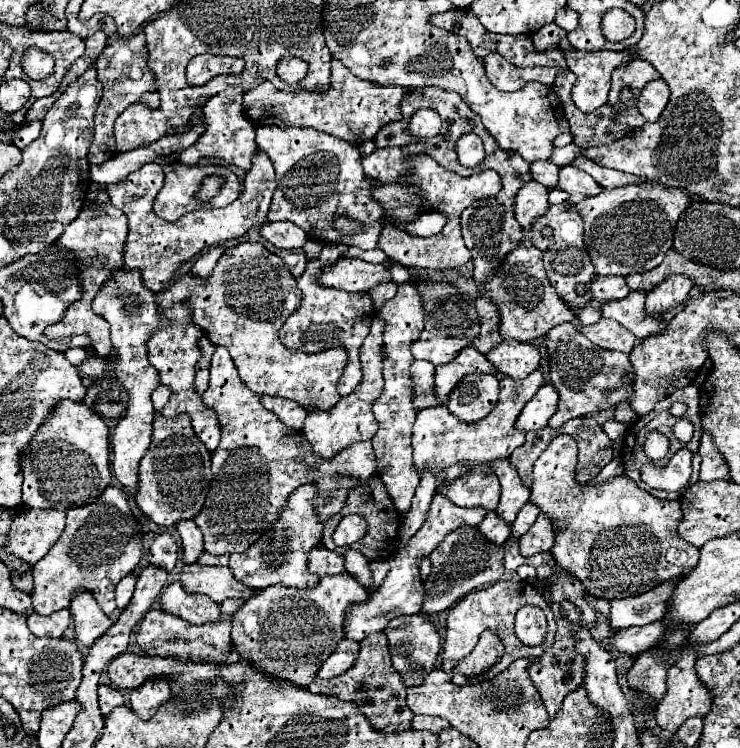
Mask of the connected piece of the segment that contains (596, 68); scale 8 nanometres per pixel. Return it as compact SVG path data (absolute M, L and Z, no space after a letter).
M564 52L570 70L576 74L576 86L572 90L574 104L582 112L590 112L592 106L606 104L610 90L610 74L616 68L616 56L624 56L624 52Z

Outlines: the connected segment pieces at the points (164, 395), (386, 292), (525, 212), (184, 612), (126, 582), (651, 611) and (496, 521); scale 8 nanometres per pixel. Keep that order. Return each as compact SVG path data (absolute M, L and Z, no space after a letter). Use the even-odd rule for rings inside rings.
M158 386L158 388L152 392L154 410L160 412L160 410L164 408L164 404L168 402L168 398L170 398L170 390L168 390L168 386Z
M382 282L378 286L374 286L370 290L370 296L372 296L372 302L374 302L374 308L378 310L386 300L390 300L398 290L398 284L396 282Z
M526 182L514 198L514 216L522 228L528 228L538 216L548 210L548 190L538 182Z
M180 582L168 584L160 594L160 602L164 612L176 614L178 618L198 626L220 618L220 606L216 602L204 594L188 594Z
M132 572L128 576L124 576L120 580L120 584L116 586L116 604L118 604L120 610L128 606L130 598L132 598L132 592L134 592L134 586L136 586L136 576Z
M672 578L668 582L662 582L660 586L624 600L612 600L610 602L610 616L608 626L612 630L628 628L628 626L644 626L660 620L666 612L666 602L672 596L672 588L676 586L678 578Z
M492 510L492 514L486 514L484 522L478 526L478 530L494 544L504 544L510 536L510 526Z

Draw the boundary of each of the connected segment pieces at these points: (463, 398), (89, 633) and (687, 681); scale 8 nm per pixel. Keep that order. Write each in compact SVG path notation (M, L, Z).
M468 374L448 396L448 410L462 422L484 418L498 402L498 378L494 374Z
M78 590L72 596L70 612L74 616L76 638L84 646L92 646L94 640L114 624L114 620L106 618L106 614L98 608L96 600L92 598L92 592L86 592L86 590Z
M684 646L684 654L680 654L680 662L676 662L676 666L668 668L668 682L666 682L666 694L664 694L664 702L660 702L660 706L656 706L654 710L654 718L658 722L660 728L676 732L680 728L680 724L696 714L708 714L710 706L712 706L712 692L704 686L704 682L700 682L694 664L698 660L698 654L692 654L692 650L688 650Z

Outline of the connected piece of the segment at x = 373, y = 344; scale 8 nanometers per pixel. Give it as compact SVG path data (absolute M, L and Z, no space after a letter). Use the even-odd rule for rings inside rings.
M374 318L370 334L366 336L364 344L360 346L360 362L362 362L362 374L364 374L360 386L352 394L340 398L338 404L332 406L332 410L318 410L316 414L308 414L304 420L302 432L312 446L312 452L324 460L334 458L340 450L348 448L354 442L372 440L372 436L378 430L378 422L372 414L372 402L381 395L384 386L382 358L380 358L382 328L384 328L384 322L380 322L380 318Z

